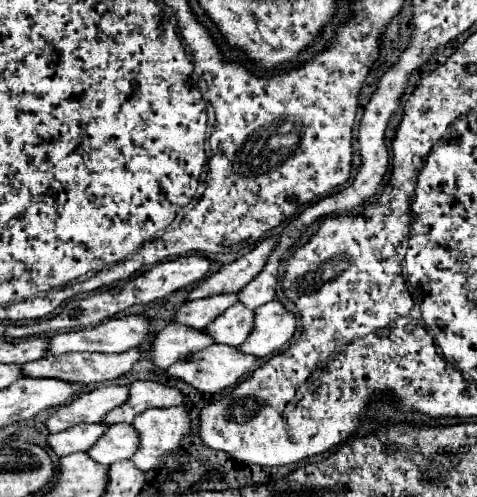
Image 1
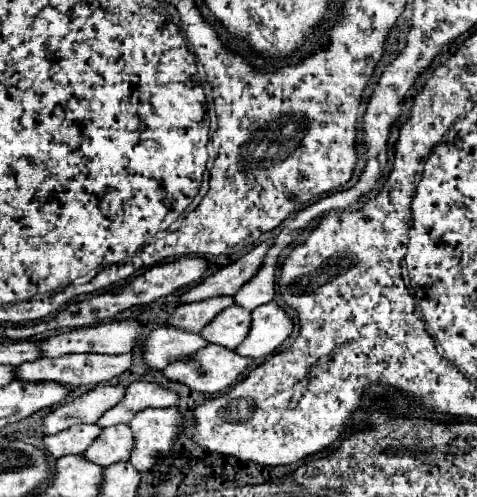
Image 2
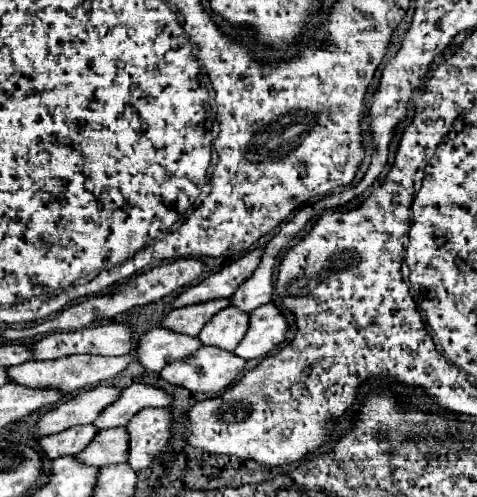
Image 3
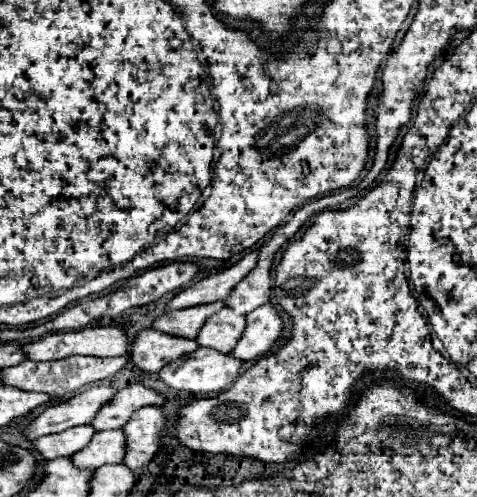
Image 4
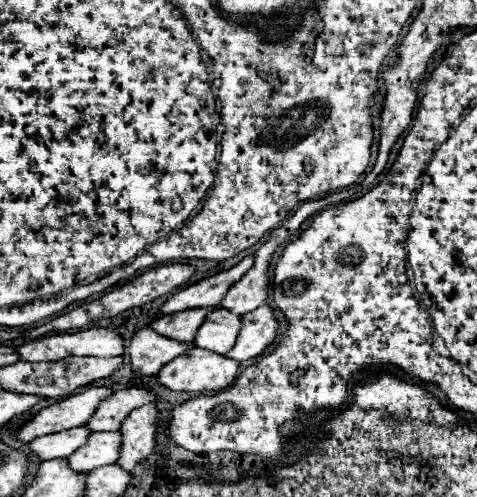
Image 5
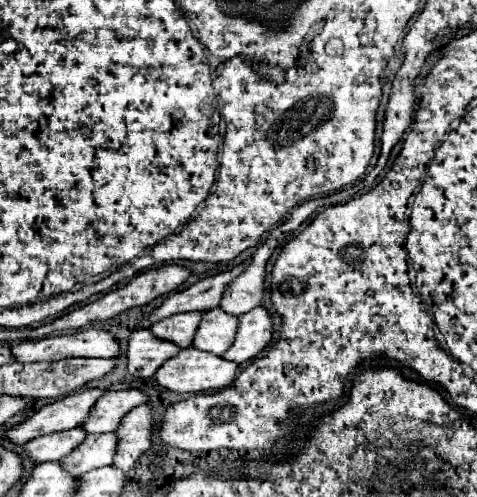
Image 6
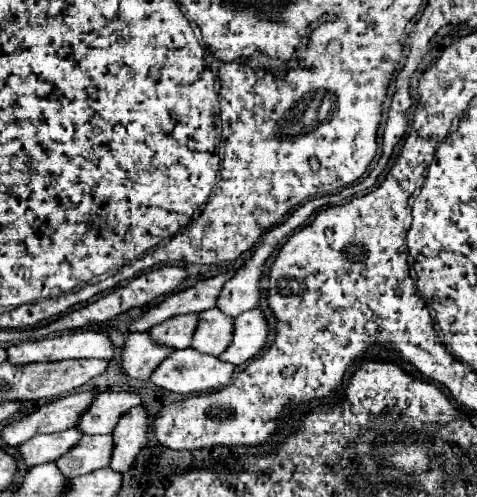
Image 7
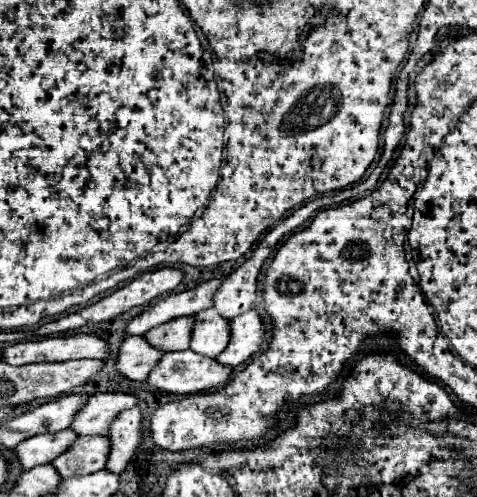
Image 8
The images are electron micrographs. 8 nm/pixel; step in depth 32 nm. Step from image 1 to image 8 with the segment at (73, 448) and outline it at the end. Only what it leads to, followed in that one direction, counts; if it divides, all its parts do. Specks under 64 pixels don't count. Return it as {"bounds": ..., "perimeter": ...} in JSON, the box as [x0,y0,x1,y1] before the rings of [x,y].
{"bounds":[16,428,78,470],"perimeter":[[[72,428],[60,430],[56,434],[38,434],[38,436],[24,440],[22,444],[18,444],[16,454],[18,454],[18,460],[22,462],[22,466],[26,470],[30,470],[34,466],[56,460],[56,456],[64,454],[68,450],[68,444],[72,444],[76,438],[78,436],[76,436],[76,432],[72,432]]]}

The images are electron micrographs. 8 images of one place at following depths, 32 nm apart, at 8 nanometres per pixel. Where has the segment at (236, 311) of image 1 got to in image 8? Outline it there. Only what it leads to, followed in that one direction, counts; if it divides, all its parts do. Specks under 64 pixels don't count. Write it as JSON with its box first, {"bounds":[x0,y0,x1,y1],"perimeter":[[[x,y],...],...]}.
{"bounds":[190,308,228,358],"perimeter":[[[214,308],[198,312],[190,348],[202,356],[216,358],[224,350],[224,344],[228,344],[228,320],[224,320]]]}

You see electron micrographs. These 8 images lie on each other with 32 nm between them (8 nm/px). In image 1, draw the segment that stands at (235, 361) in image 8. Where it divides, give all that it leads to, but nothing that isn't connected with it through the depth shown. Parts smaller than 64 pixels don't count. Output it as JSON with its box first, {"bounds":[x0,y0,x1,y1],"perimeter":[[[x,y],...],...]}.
{"bounds":[240,300,296,358],"perimeter":[[[272,300],[256,308],[254,332],[240,346],[242,352],[258,358],[276,354],[296,332],[296,316],[284,308],[282,302]]]}

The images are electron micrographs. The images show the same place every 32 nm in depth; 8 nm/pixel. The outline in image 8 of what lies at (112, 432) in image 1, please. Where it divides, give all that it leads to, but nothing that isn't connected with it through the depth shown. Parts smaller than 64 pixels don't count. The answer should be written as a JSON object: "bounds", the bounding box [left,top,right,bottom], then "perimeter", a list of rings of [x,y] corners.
{"bounds":[52,436,108,478],"perimeter":[[[78,436],[78,440],[52,464],[62,478],[92,474],[108,462],[108,436]]]}

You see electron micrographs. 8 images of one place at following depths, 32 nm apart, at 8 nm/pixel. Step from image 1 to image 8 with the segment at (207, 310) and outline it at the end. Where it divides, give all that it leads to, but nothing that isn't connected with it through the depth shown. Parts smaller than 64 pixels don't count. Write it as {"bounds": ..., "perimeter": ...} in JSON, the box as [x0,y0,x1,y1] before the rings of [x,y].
{"bounds":[146,316,194,352],"perimeter":[[[180,316],[176,320],[170,320],[168,324],[156,326],[146,332],[146,340],[166,352],[172,350],[186,350],[190,346],[190,334],[192,334],[194,316]]]}

